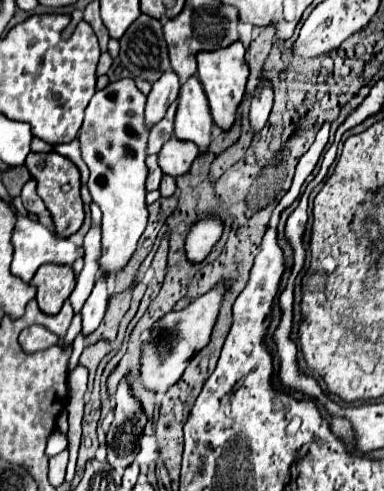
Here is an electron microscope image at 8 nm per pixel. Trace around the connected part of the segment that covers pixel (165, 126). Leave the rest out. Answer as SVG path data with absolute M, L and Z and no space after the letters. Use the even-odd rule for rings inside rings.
M174 101L171 104L171 108L167 110L167 116L151 130L149 134L149 142L147 142L147 154L157 154L159 152L159 146L165 144L171 136L173 136L174 131L174 118L177 109L178 102Z

